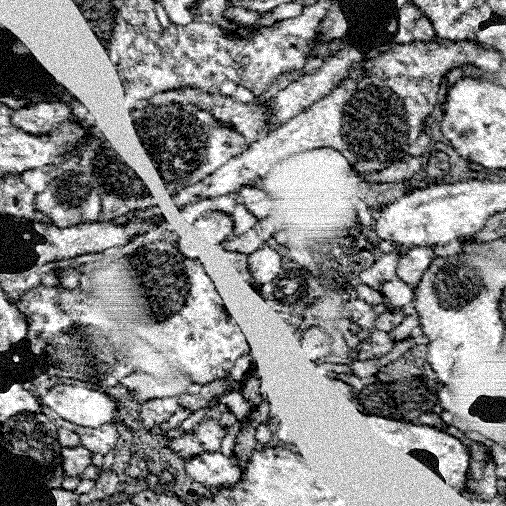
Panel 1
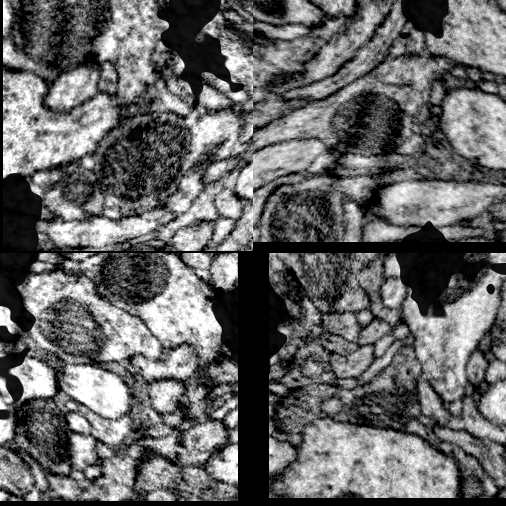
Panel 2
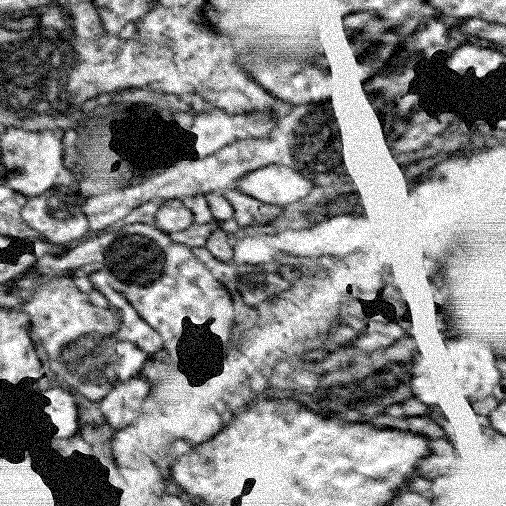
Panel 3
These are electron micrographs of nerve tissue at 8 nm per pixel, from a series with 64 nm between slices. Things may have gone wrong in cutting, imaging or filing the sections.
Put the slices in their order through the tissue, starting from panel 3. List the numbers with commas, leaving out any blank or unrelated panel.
3, 1, 2

